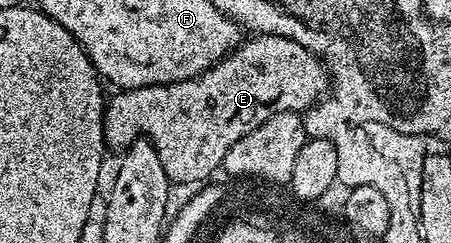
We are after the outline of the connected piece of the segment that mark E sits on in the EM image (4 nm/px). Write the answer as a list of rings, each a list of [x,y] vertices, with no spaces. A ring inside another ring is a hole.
[[[265,33],[263,35],[254,35],[248,43],[241,43],[224,58],[216,64],[213,69],[207,69],[205,73],[199,73],[197,77],[191,77],[185,81],[178,83],[170,83],[169,85],[151,85],[150,87],[142,87],[141,89],[126,89],[123,91],[116,91],[107,98],[104,107],[104,143],[109,150],[117,149],[123,151],[128,146],[133,145],[139,137],[147,137],[148,140],[154,143],[154,147],[158,151],[158,159],[162,159],[162,167],[166,167],[166,175],[169,182],[180,185],[192,185],[195,181],[197,183],[204,183],[212,176],[211,173],[215,169],[219,170],[224,164],[226,155],[230,151],[230,147],[234,147],[234,143],[238,143],[238,139],[242,139],[242,135],[246,135],[250,131],[254,131],[262,123],[266,123],[266,119],[270,119],[279,113],[299,113],[303,114],[305,111],[312,108],[329,92],[330,89],[330,70],[315,53],[312,53],[306,47],[302,47],[302,43],[294,43],[294,39],[289,37],[278,37],[274,33]]]

